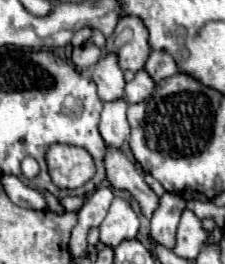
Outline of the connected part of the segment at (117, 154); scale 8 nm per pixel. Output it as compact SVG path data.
M110 146L106 148L104 168L110 186L116 190L128 190L138 200L144 216L150 218L158 208L158 196L150 190L138 168L124 156L120 148L118 150L110 150Z

